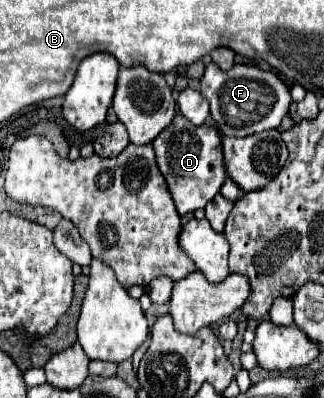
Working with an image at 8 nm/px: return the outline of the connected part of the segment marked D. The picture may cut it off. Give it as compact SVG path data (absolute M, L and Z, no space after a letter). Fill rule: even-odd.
M176 114L170 128L156 136L152 142L156 150L156 160L166 184L170 188L172 200L180 216L204 208L226 182L226 166L222 160L222 138L212 126L194 126L182 114Z

